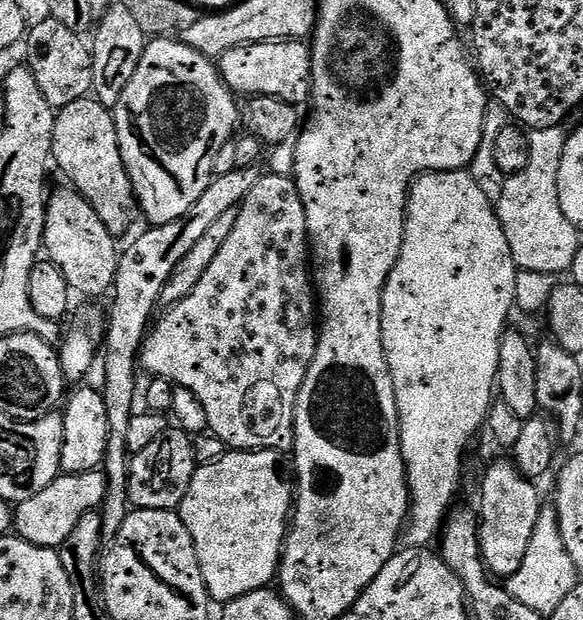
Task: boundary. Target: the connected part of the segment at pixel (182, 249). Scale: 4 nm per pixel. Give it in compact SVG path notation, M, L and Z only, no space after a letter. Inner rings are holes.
M236 167L234 170L230 170L230 174L217 174L213 176L210 186L206 186L206 194L202 194L202 198L198 198L198 202L194 202L194 206L185 216L178 218L174 222L145 227L145 232L125 252L123 249L119 253L116 262L116 282L110 293L112 317L107 317L106 320L106 351L102 356L102 364L104 360L104 384L102 383L102 391L104 401L106 402L106 418L110 422L108 445L106 446L106 454L104 455L104 463L102 465L104 477L108 479L108 493L102 507L99 509L99 514L102 518L102 541L104 542L111 542L118 534L118 530L122 530L122 522L126 522L130 511L128 503L128 465L130 463L130 453L128 443L126 442L126 430L130 430L130 418L134 415L132 399L136 396L136 372L138 373L140 349L143 348L144 337L148 335L150 325L157 315L156 308L158 309L160 304L162 290L166 286L166 282L170 282L170 274L174 274L174 266L178 266L178 262L182 262L182 258L186 258L186 254L190 254L190 250L194 250L194 246L200 241L202 234L206 234L206 230L210 230L210 225L217 218L222 218L222 214L239 209L246 198L246 194L250 194L250 190L254 190L254 185L258 183L260 175L262 175L262 172L259 167Z

